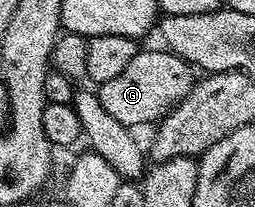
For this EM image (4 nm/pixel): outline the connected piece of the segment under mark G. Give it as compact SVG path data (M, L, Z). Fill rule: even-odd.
M139 50L128 66L116 78L97 85L100 106L116 118L125 128L137 129L137 124L157 125L163 116L173 110L196 83L196 72L184 58L174 52ZM195 75L195 76L194 76Z

